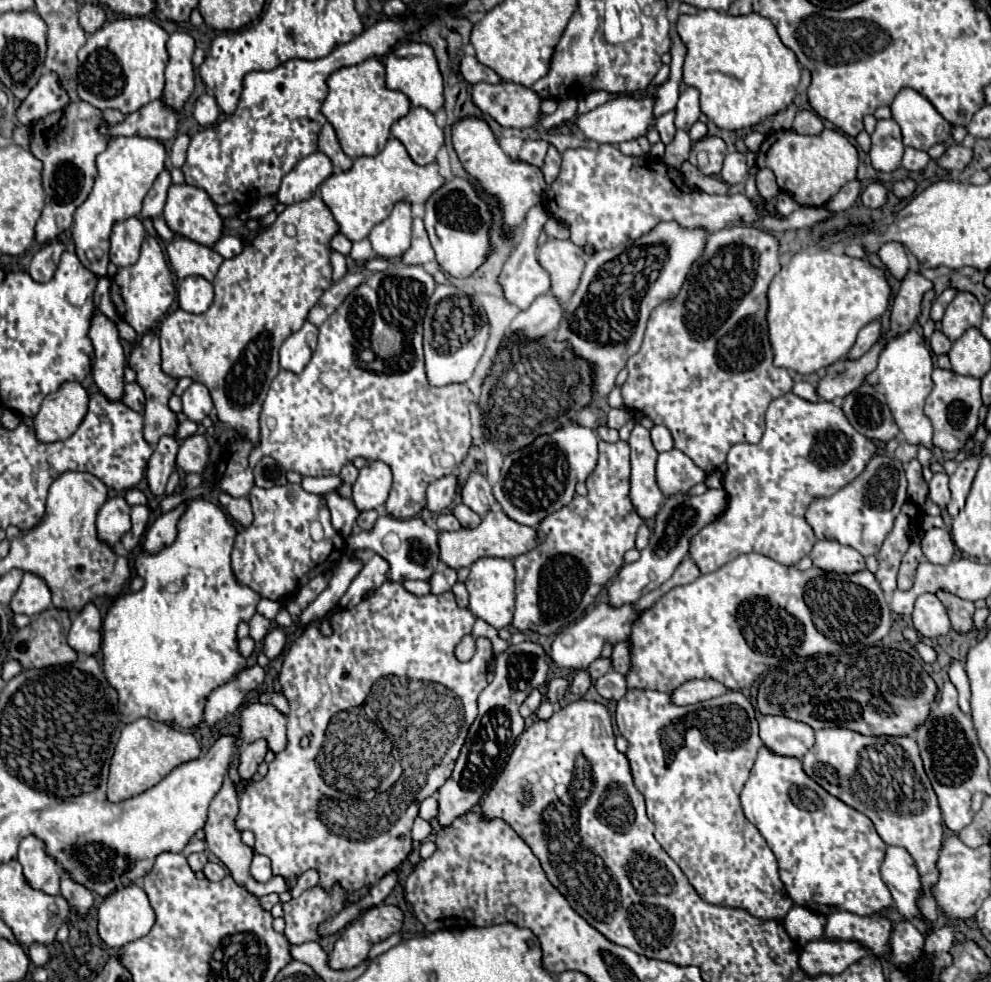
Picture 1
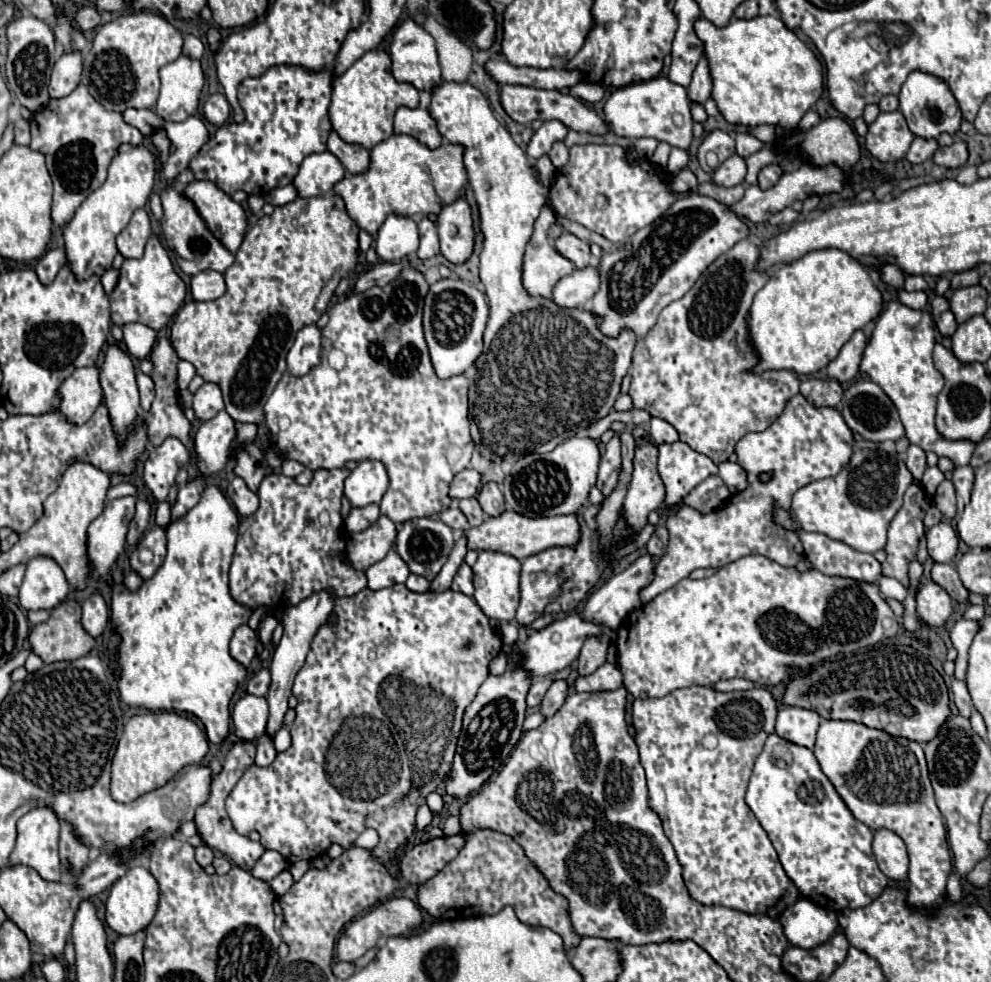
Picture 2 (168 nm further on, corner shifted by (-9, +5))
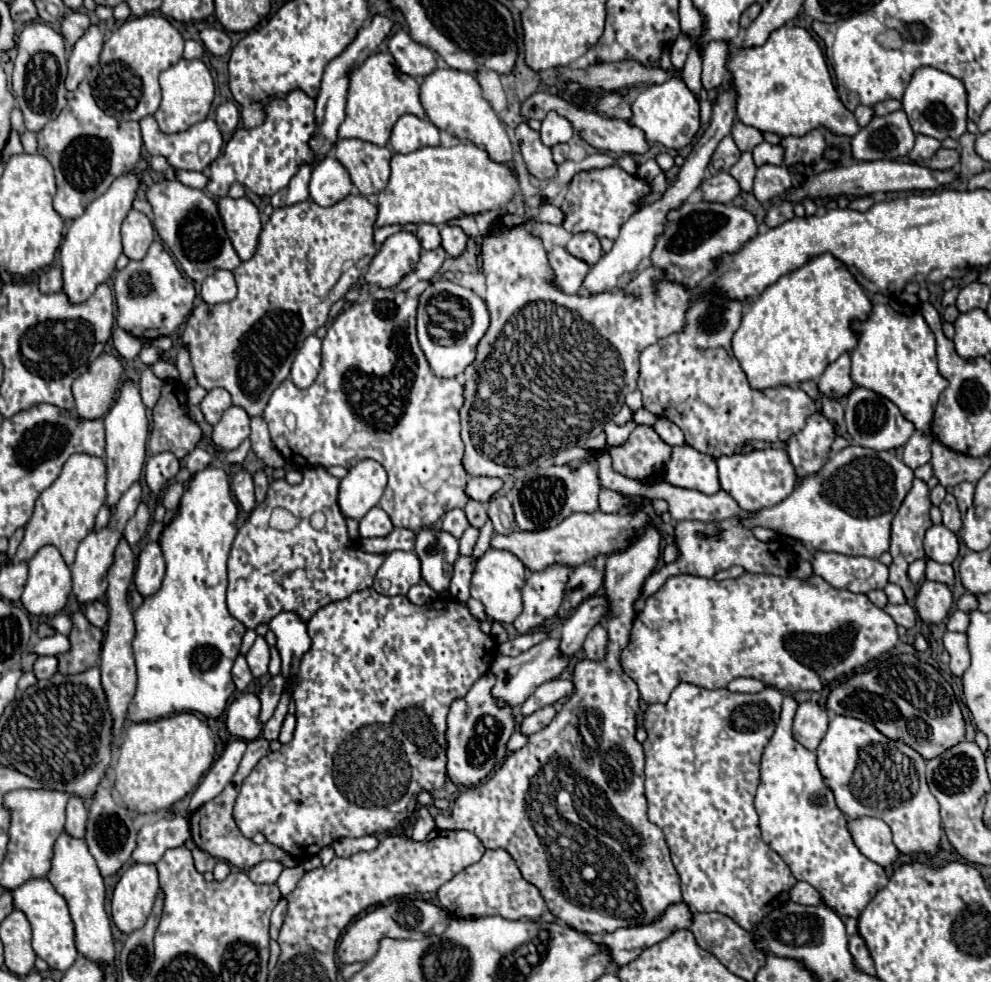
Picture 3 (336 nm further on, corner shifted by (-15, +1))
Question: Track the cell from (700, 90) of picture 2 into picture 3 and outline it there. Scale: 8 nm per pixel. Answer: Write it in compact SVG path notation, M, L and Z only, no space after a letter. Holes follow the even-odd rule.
M710 41L704 47L704 53L702 53L702 59L704 59L702 85L704 85L704 89L722 85L722 81L728 77L728 69L726 69L728 57L730 57L730 51L728 51L726 41Z

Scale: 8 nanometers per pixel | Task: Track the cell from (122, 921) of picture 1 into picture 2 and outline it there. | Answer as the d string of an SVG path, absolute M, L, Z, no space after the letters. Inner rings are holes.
M132 865L128 873L110 887L106 903L106 923L120 935L134 935L138 931L144 931L158 911L158 893L160 889L152 873L142 865Z

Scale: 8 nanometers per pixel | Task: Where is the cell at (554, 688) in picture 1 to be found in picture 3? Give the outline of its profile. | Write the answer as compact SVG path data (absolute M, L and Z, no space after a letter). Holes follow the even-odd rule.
M552 705L544 707L544 709L538 709L536 713L524 717L524 721L520 723L520 733L522 735L532 735L532 733L538 733L540 729L544 729L556 715L556 709Z

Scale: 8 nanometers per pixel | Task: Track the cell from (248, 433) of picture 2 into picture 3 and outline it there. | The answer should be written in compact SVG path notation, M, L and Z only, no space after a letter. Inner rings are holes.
M254 417L252 419L252 435L250 435L250 441L252 441L252 451L272 469L278 469L278 467L284 467L286 461L284 457L280 455L280 451L272 445L270 441L270 433L268 433L268 425L262 417Z

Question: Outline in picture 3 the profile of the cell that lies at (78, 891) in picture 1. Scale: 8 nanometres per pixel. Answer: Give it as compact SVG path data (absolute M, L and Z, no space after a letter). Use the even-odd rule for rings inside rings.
M70 797L68 805L66 805L66 831L72 837L78 837L78 839L84 837L86 817L88 817L86 801L82 797Z

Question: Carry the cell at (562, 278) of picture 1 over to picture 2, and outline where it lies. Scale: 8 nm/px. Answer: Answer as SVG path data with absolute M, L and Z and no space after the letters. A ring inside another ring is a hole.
M564 231L556 241L554 247L558 249L558 253L562 253L562 257L566 257L568 261L572 261L576 265L576 269L586 269L592 261L590 257L590 247L586 241L580 241L576 235Z

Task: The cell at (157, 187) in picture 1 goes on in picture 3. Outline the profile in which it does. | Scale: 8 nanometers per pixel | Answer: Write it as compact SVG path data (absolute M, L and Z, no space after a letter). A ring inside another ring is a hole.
M150 115L150 117L144 117L140 121L140 129L142 129L142 141L148 149L148 153L160 153L162 157L168 159L168 163L174 167L174 169L206 169L218 155L220 155L220 149L222 149L222 133L218 131L218 125L214 119L204 119L196 125L192 125L190 129L186 131L180 131L180 133L172 133L172 135L166 135L158 129L158 123L156 119Z

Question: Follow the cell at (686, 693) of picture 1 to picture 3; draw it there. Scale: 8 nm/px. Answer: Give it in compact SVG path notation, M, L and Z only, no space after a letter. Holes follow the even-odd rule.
M738 677L738 679L734 679L734 681L728 683L728 689L736 691L736 693L758 693L758 691L764 689L764 683L758 681L758 679Z

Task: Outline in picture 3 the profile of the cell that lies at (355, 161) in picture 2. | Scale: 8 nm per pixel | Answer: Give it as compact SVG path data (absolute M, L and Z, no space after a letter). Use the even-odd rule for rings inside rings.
M340 139L334 151L336 159L350 173L352 183L364 197L380 193L390 177L392 151L362 139Z

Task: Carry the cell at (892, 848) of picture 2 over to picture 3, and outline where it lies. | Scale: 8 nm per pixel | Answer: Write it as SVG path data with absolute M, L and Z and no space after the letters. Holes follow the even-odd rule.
M874 817L848 819L848 831L854 839L854 845L870 861L882 867L890 867L896 861L898 849L892 843L892 833L884 821L874 819Z

